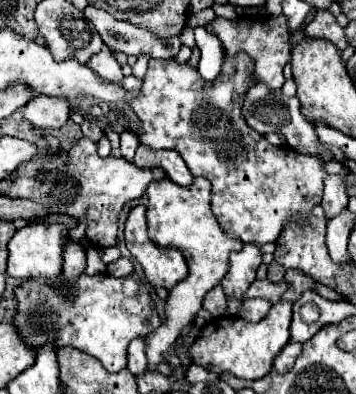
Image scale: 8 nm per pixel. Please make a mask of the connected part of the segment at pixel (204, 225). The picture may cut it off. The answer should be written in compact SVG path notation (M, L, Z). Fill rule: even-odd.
M169 178L151 182L147 188L147 226L149 238L163 248L177 248L183 252L189 276L171 288L165 300L165 320L145 338L147 372L157 372L157 366L165 362L165 354L175 346L177 338L187 330L203 302L203 296L217 286L229 272L229 254L241 250L243 242L231 238L211 212L211 182L207 178L195 178L191 186L177 186Z

